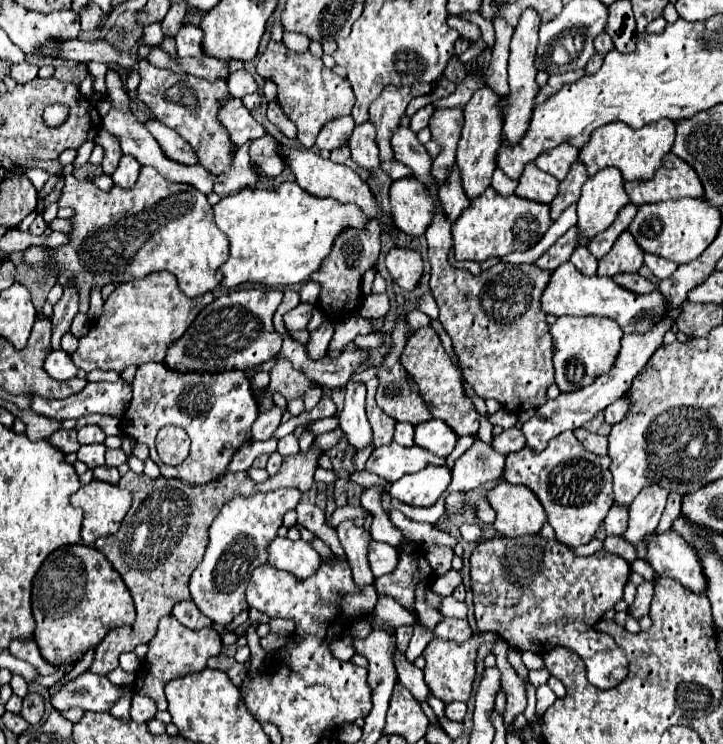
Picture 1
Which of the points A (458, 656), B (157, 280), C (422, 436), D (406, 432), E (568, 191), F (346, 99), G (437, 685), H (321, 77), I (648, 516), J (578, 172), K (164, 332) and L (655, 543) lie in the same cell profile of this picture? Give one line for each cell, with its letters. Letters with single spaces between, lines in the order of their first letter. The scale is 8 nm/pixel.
A G
B K
C
D
E J
F H
I
L

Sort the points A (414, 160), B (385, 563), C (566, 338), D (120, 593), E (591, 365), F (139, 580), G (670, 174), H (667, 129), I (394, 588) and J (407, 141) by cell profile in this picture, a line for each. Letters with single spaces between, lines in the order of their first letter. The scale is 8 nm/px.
A J
B
C E
D
F
G
H
I

